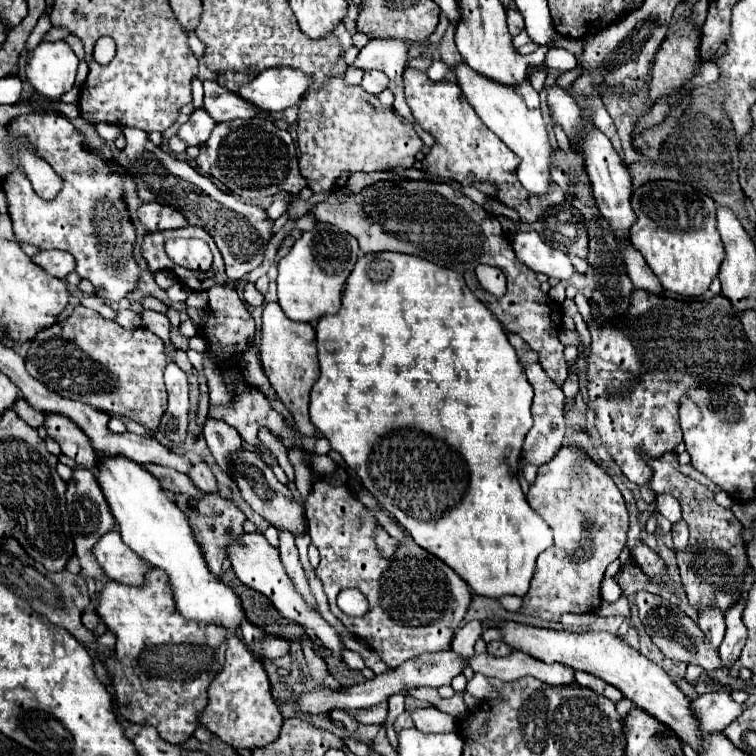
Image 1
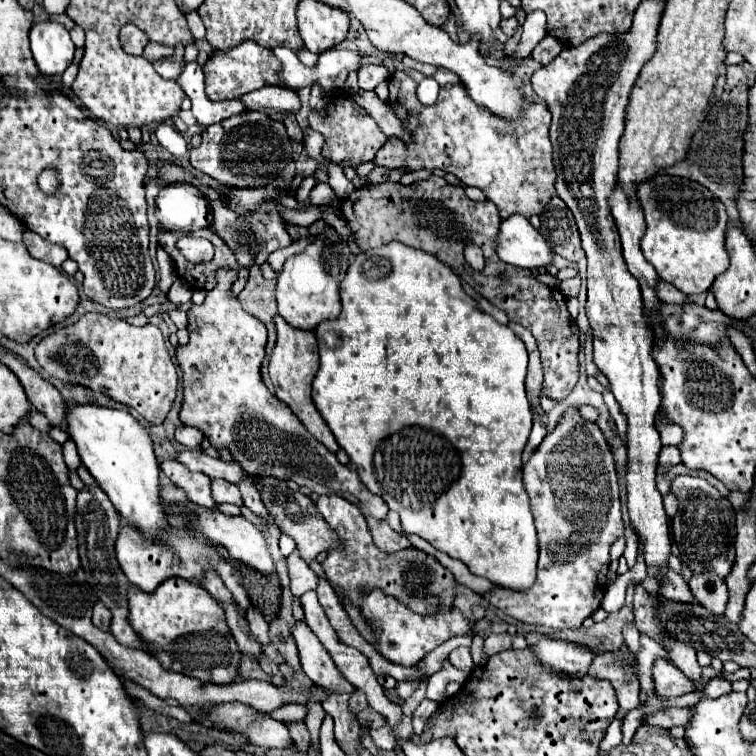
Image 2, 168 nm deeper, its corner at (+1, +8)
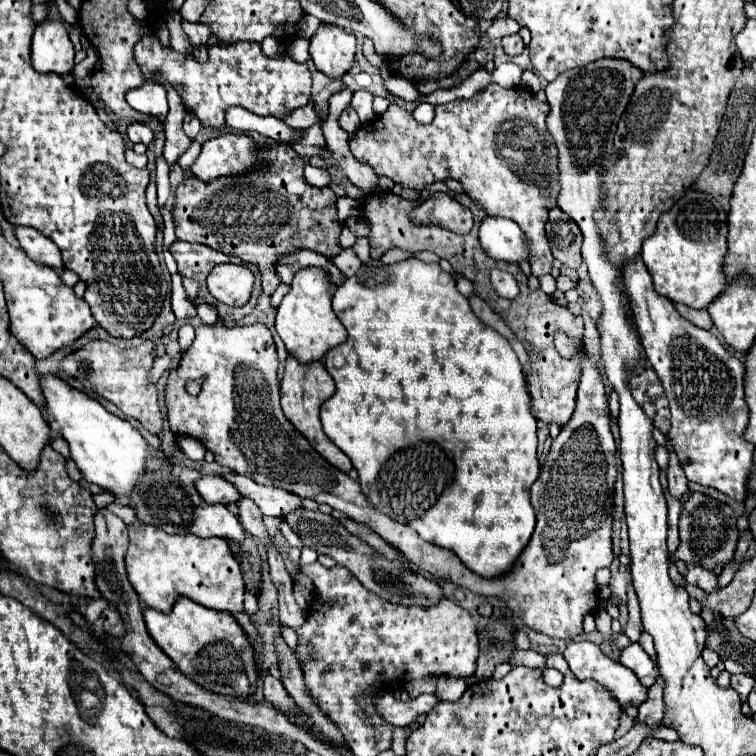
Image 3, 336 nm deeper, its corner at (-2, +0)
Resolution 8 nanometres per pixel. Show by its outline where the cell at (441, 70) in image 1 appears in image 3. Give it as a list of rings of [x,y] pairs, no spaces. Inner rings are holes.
[[[422,102],[422,104],[418,104],[418,108],[414,110],[412,116],[414,116],[414,120],[420,122],[420,124],[430,124],[430,122],[434,120],[434,106]]]

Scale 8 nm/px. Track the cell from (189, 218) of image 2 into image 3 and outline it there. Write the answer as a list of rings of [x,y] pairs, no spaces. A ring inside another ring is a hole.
[[[274,144],[274,146],[262,146],[260,152],[266,166],[262,166],[256,172],[224,176],[212,182],[198,180],[194,176],[186,178],[176,190],[172,216],[174,216],[178,240],[204,244],[228,256],[238,256],[248,264],[256,264],[262,272],[264,282],[268,282],[262,286],[264,294],[272,296],[274,290],[280,286],[280,284],[272,284],[278,282],[278,274],[276,274],[278,258],[282,254],[292,254],[302,248],[314,250],[326,258],[338,256],[338,252],[342,252],[338,244],[342,224],[338,222],[338,214],[336,214],[336,194],[330,188],[312,188],[306,184],[302,174],[306,162],[294,152],[294,148],[290,148],[288,144]]]

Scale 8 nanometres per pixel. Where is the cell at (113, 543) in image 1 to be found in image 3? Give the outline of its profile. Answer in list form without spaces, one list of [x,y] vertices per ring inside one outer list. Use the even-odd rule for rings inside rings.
[[[134,522],[128,526],[130,548],[126,570],[140,602],[158,612],[170,612],[178,596],[186,596],[206,608],[230,614],[244,612],[244,580],[240,564],[222,538],[198,538],[194,534],[164,534],[156,526]]]

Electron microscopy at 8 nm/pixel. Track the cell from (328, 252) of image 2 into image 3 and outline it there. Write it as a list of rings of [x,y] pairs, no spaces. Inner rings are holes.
[[[306,268],[294,276],[290,292],[284,296],[282,304],[278,306],[276,332],[284,342],[288,354],[302,364],[322,360],[330,348],[346,340],[346,328],[340,324],[340,320],[332,310],[330,292],[332,292],[332,284],[326,272],[318,268]]]

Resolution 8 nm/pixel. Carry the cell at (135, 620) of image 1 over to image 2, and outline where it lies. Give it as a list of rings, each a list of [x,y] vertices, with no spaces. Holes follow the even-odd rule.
[[[175,576],[161,582],[155,592],[129,586],[127,600],[129,624],[143,640],[145,650],[155,656],[165,670],[213,684],[229,684],[235,680],[241,654],[225,622],[223,608],[205,588]]]

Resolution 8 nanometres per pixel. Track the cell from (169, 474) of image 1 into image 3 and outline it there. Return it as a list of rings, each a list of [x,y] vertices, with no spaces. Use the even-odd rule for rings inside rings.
[[[202,476],[196,488],[200,496],[210,504],[228,504],[228,502],[238,502],[242,498],[240,492],[236,492],[234,484],[220,476]]]

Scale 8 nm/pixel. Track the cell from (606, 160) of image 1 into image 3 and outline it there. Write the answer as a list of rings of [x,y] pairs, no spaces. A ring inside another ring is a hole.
[[[640,256],[632,264],[626,264],[624,280],[632,316],[644,340],[642,348],[670,400],[670,440],[686,478],[716,488],[734,500],[746,500],[754,446],[744,440],[744,428],[748,424],[742,384],[744,364],[712,332],[684,320],[668,298],[654,292],[652,278]]]

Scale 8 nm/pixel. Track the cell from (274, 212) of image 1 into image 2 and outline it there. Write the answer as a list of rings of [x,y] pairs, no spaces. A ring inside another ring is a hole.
[[[279,205],[278,211],[281,213],[282,217],[289,224],[298,226],[310,226],[314,222],[321,219],[321,209],[319,206],[311,206],[307,210],[293,210],[288,209],[282,205]]]

